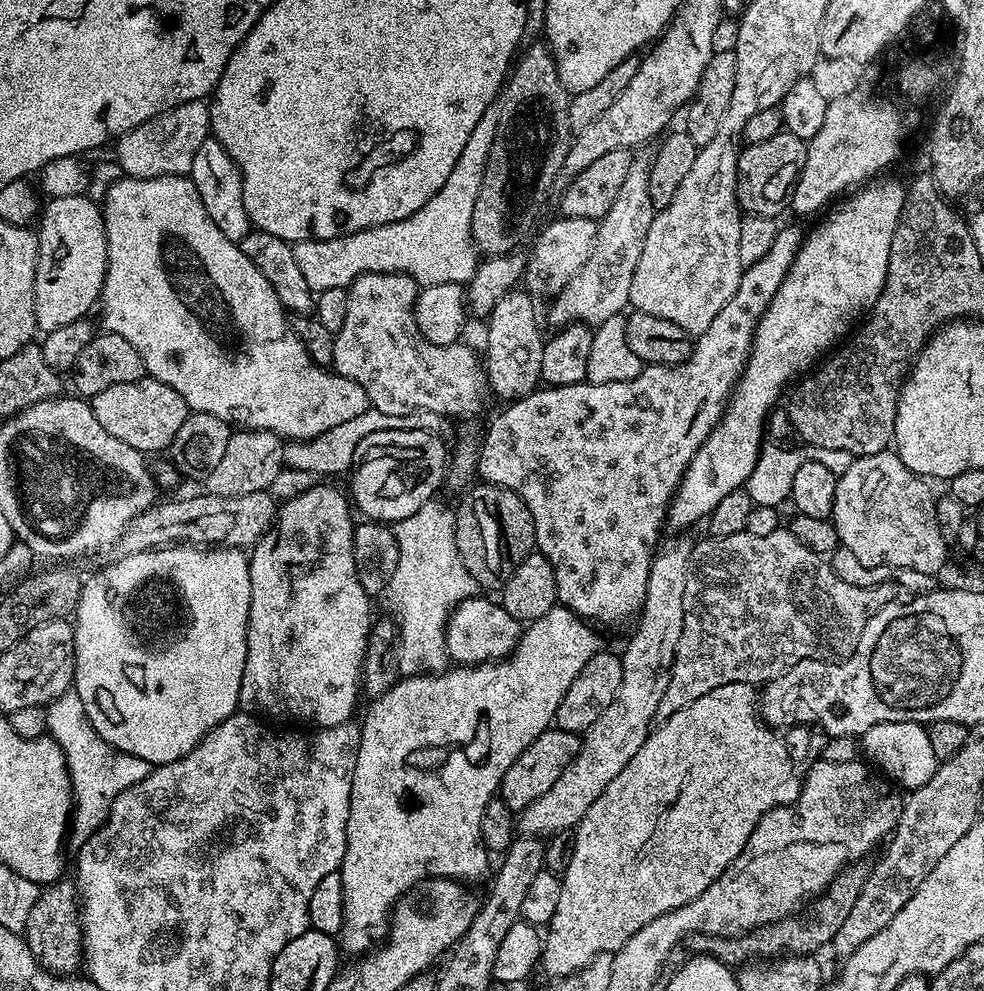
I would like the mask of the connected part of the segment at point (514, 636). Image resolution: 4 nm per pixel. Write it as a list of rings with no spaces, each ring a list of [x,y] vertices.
[[[477,594],[458,604],[448,618],[445,629],[445,646],[449,661],[460,666],[475,666],[494,660],[503,660],[516,649],[522,631],[521,621],[515,620],[495,599],[483,600]]]

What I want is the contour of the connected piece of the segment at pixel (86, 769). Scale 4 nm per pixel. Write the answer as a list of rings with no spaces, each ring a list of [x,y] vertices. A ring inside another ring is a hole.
[[[75,690],[63,692],[46,707],[47,735],[58,742],[72,779],[74,807],[70,817],[70,836],[76,842],[83,842],[89,840],[106,822],[110,806],[114,806],[114,798],[118,798],[122,790],[142,782],[142,778],[152,772],[153,765],[147,764],[142,758],[134,758],[134,754],[119,752],[107,744],[86,718],[86,706],[82,706],[82,698],[78,698]]]

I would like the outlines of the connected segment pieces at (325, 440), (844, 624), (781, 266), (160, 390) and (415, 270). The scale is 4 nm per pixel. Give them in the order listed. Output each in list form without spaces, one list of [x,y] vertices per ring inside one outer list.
[[[368,407],[362,414],[358,414],[349,421],[334,426],[322,435],[315,436],[312,440],[289,441],[284,444],[283,462],[285,467],[308,471],[315,476],[321,474],[347,473],[355,463],[356,450],[362,439],[372,433],[383,432],[385,434],[416,434],[422,430],[424,434],[436,434],[446,422],[445,417],[436,411],[415,411],[413,414],[390,415],[383,414],[377,408]]]
[[[778,530],[774,534],[765,534],[763,538],[757,538],[754,534],[743,531],[729,536],[704,538],[701,544],[699,542],[693,543],[692,557],[688,560],[688,573],[686,574],[686,598],[682,598],[682,606],[684,607],[682,634],[678,638],[678,646],[672,663],[672,673],[668,675],[666,694],[662,694],[662,702],[658,702],[656,720],[669,720],[675,712],[682,710],[682,706],[702,698],[702,694],[706,694],[718,686],[726,686],[734,682],[763,686],[777,676],[778,667],[776,668],[776,664],[784,666],[789,662],[832,660],[833,658],[843,657],[846,652],[844,643],[847,640],[848,643],[855,641],[858,633],[866,626],[866,622],[870,622],[870,618],[874,618],[874,614],[878,614],[878,610],[882,610],[887,604],[903,601],[905,596],[906,589],[891,578],[874,586],[854,586],[850,582],[842,582],[842,578],[838,578],[838,574],[834,574],[831,563],[814,550],[802,546],[802,542],[798,542],[798,538],[794,538],[791,530]]]
[[[788,224],[777,231],[770,251],[763,258],[758,258],[749,268],[743,269],[740,273],[738,290],[734,290],[734,298],[722,306],[722,311],[714,317],[714,322],[710,322],[710,330],[706,330],[700,336],[695,337],[691,345],[691,352],[680,364],[650,364],[644,367],[638,374],[638,378],[630,378],[630,382],[602,382],[601,384],[571,384],[570,386],[541,386],[528,396],[523,396],[520,400],[511,401],[507,405],[505,412],[500,412],[492,420],[492,425],[488,428],[488,433],[478,444],[480,453],[480,467],[478,476],[485,484],[502,486],[506,490],[514,490],[522,502],[530,510],[534,518],[534,534],[536,535],[536,548],[550,562],[554,570],[556,579],[556,599],[565,608],[569,608],[577,616],[588,622],[605,620],[608,624],[620,624],[623,620],[631,621],[639,613],[640,607],[644,605],[644,595],[646,594],[646,582],[650,574],[652,558],[658,551],[660,540],[660,527],[663,529],[666,524],[668,506],[672,503],[672,496],[676,493],[676,487],[680,485],[682,474],[686,466],[694,458],[694,454],[706,442],[706,438],[714,430],[714,426],[720,421],[720,416],[724,412],[724,405],[728,403],[729,396],[736,383],[740,380],[742,370],[748,361],[748,355],[752,349],[752,339],[756,333],[756,324],[766,314],[766,306],[778,294],[778,286],[786,278],[798,250],[804,244],[806,232],[796,224]]]
[[[151,378],[110,386],[102,390],[102,394],[91,397],[90,403],[94,418],[98,418],[106,434],[145,454],[160,452],[163,448],[164,451],[171,449],[174,434],[178,434],[178,429],[182,427],[182,422],[186,422],[190,411],[178,390],[166,386],[166,382]]]
[[[495,107],[482,114],[466,146],[462,146],[462,154],[458,154],[458,162],[454,162],[454,170],[450,170],[450,178],[446,178],[442,190],[438,190],[422,210],[410,214],[410,218],[350,232],[333,240],[295,241],[292,244],[294,262],[298,262],[298,270],[302,270],[302,278],[306,278],[309,289],[316,294],[331,287],[347,289],[353,280],[367,272],[401,272],[413,276],[420,286],[467,285],[478,265],[476,243],[472,240],[474,202],[478,202],[478,190],[482,190],[482,178],[499,121],[500,114]]]

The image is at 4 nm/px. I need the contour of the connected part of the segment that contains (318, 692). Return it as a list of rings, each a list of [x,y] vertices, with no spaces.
[[[313,486],[300,492],[296,497],[283,501],[276,509],[274,526],[269,528],[262,539],[255,544],[248,556],[248,573],[250,574],[250,614],[248,615],[248,653],[242,670],[242,686],[240,687],[239,707],[249,714],[260,718],[277,716],[280,720],[297,720],[297,725],[311,726],[313,729],[333,728],[339,724],[347,724],[353,719],[352,711],[356,708],[356,695],[361,695],[360,668],[364,664],[364,651],[368,645],[368,635],[374,623],[372,604],[368,592],[356,577],[354,554],[352,553],[352,534],[354,531],[353,509],[350,500],[336,488],[320,488]]]

